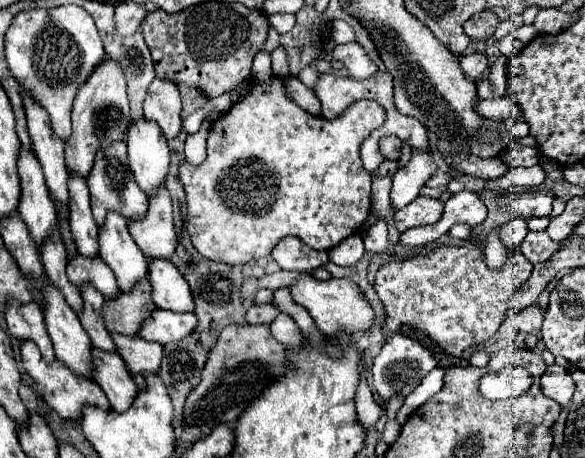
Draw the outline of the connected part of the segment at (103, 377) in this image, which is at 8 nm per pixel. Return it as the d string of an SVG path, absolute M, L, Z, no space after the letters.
M93 350L93 362L95 362L95 382L103 388L107 400L111 402L111 408L119 414L123 414L127 408L131 408L135 396L139 394L137 384L133 382L131 374L127 372L127 366L123 364L123 358L115 352L103 352Z

